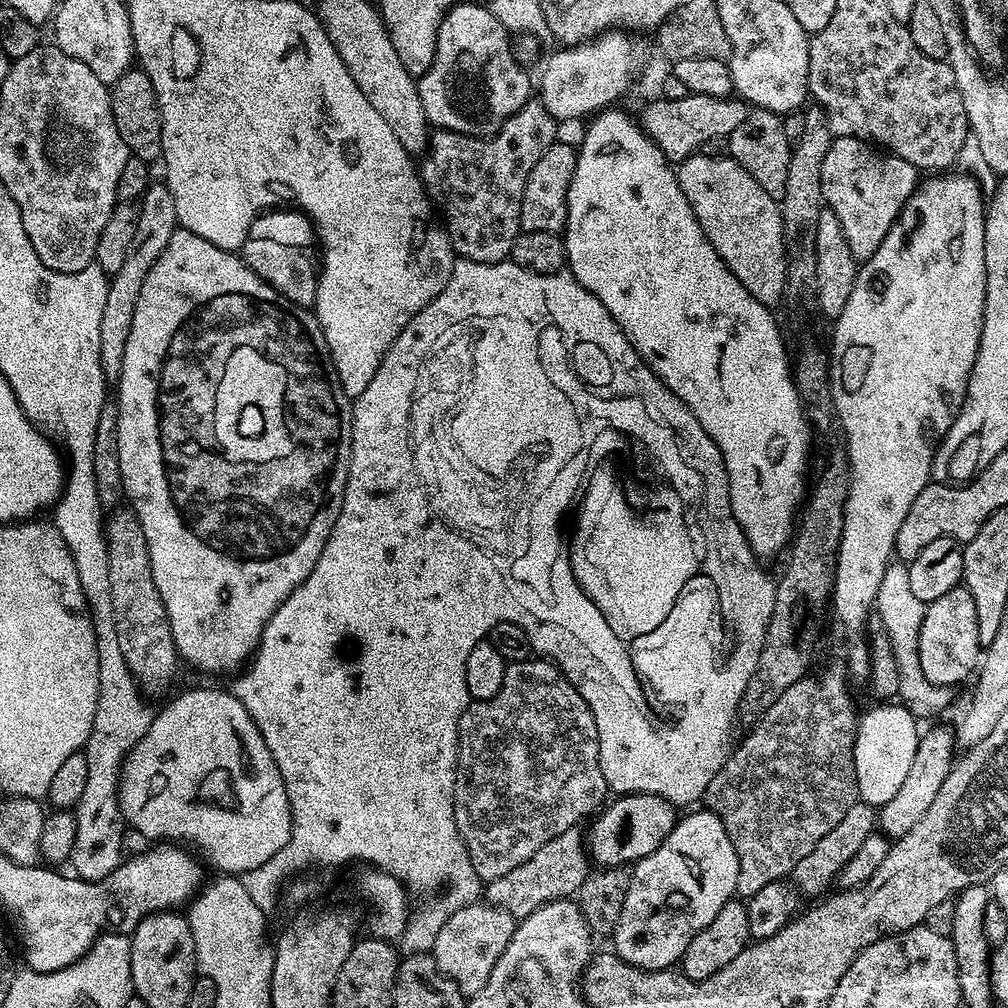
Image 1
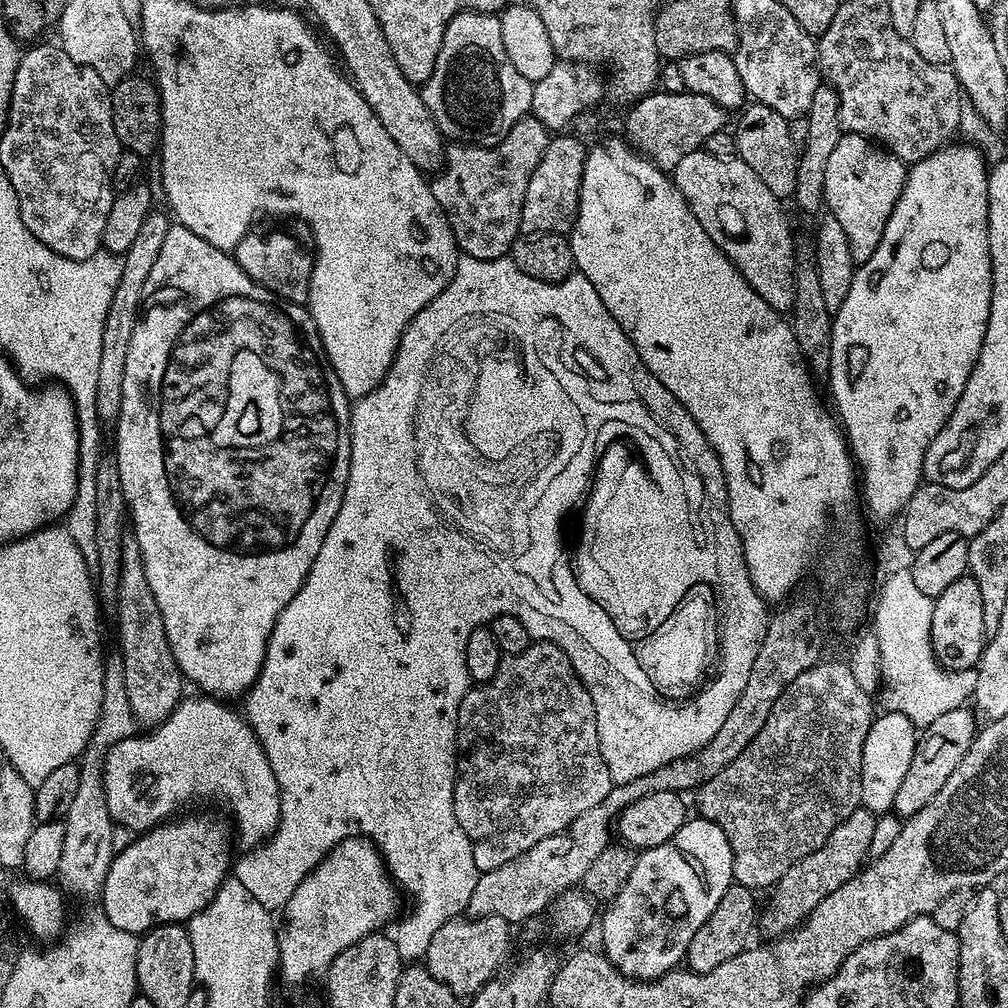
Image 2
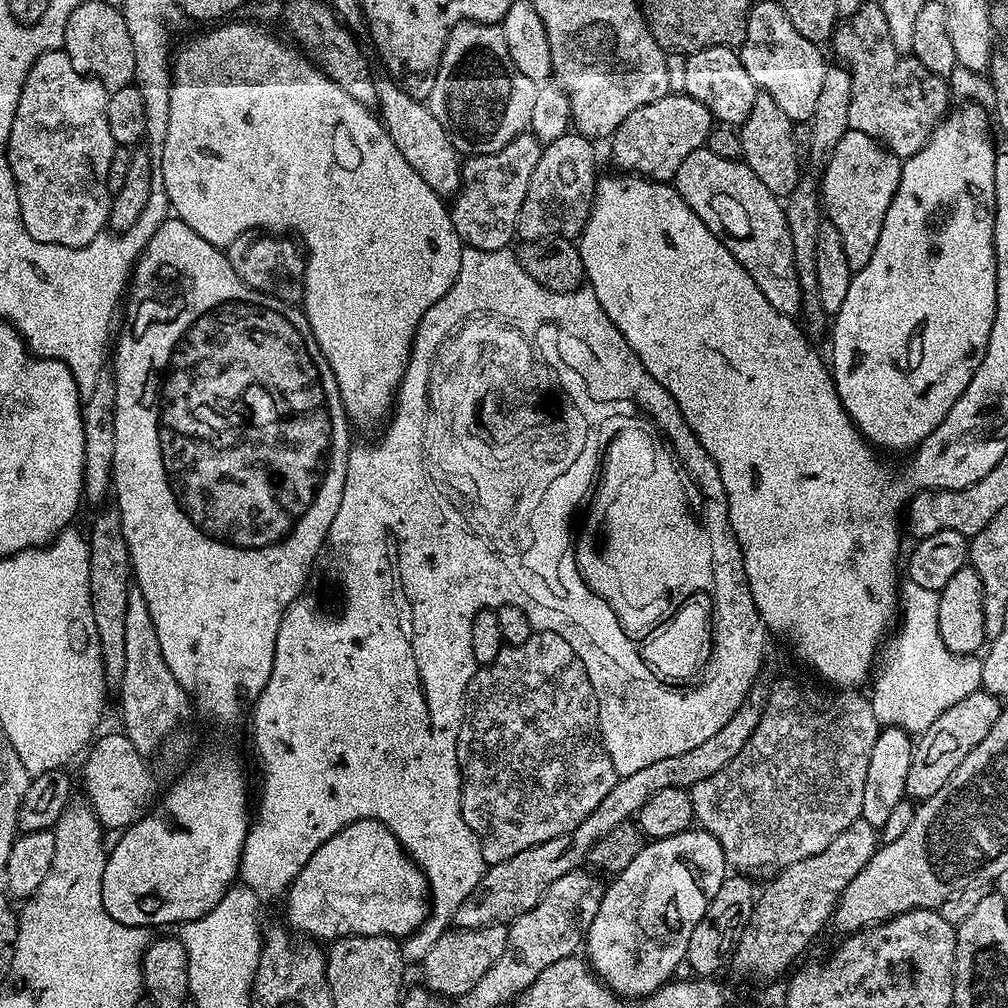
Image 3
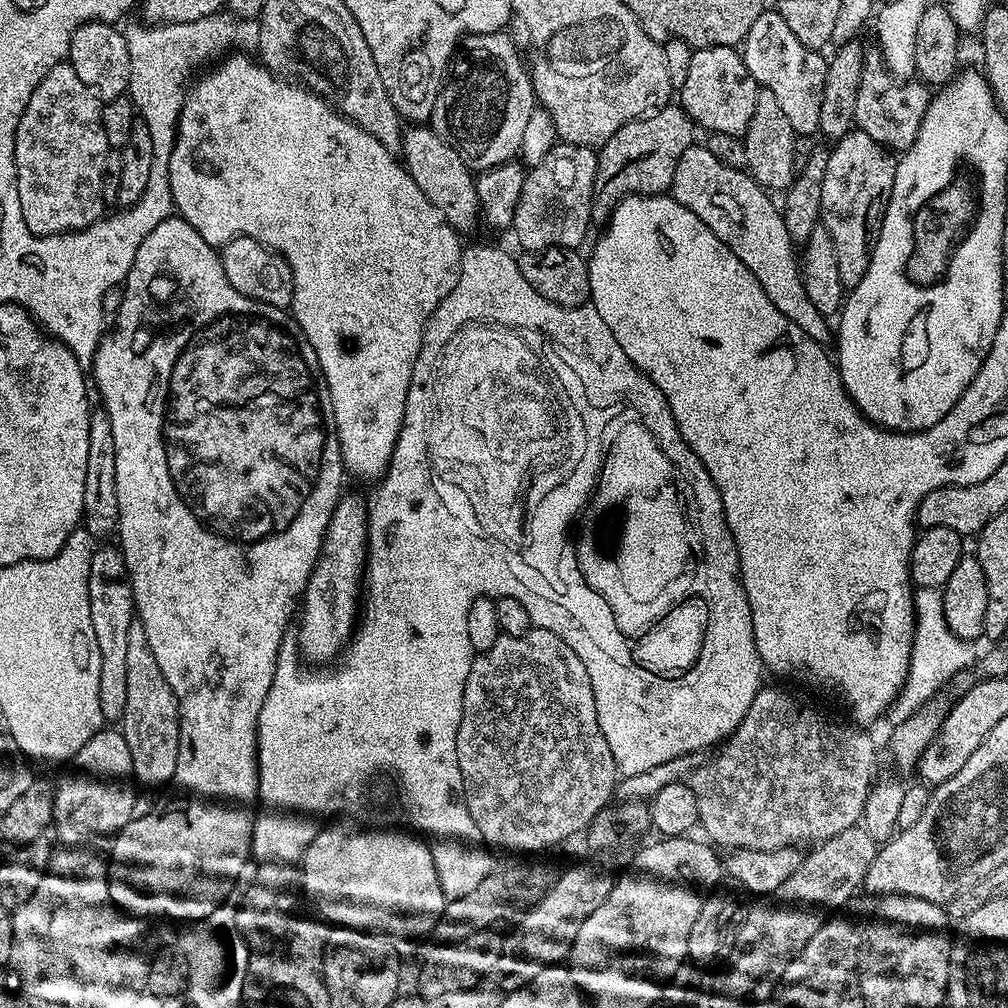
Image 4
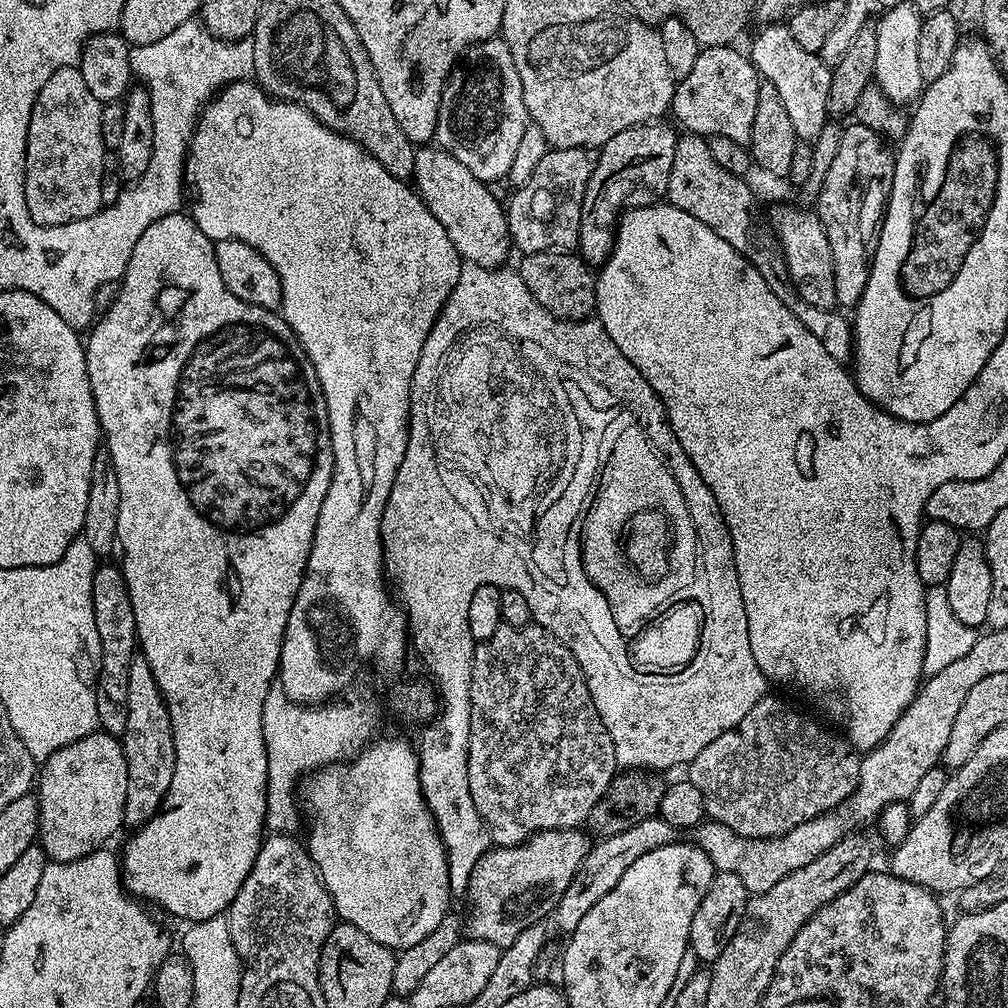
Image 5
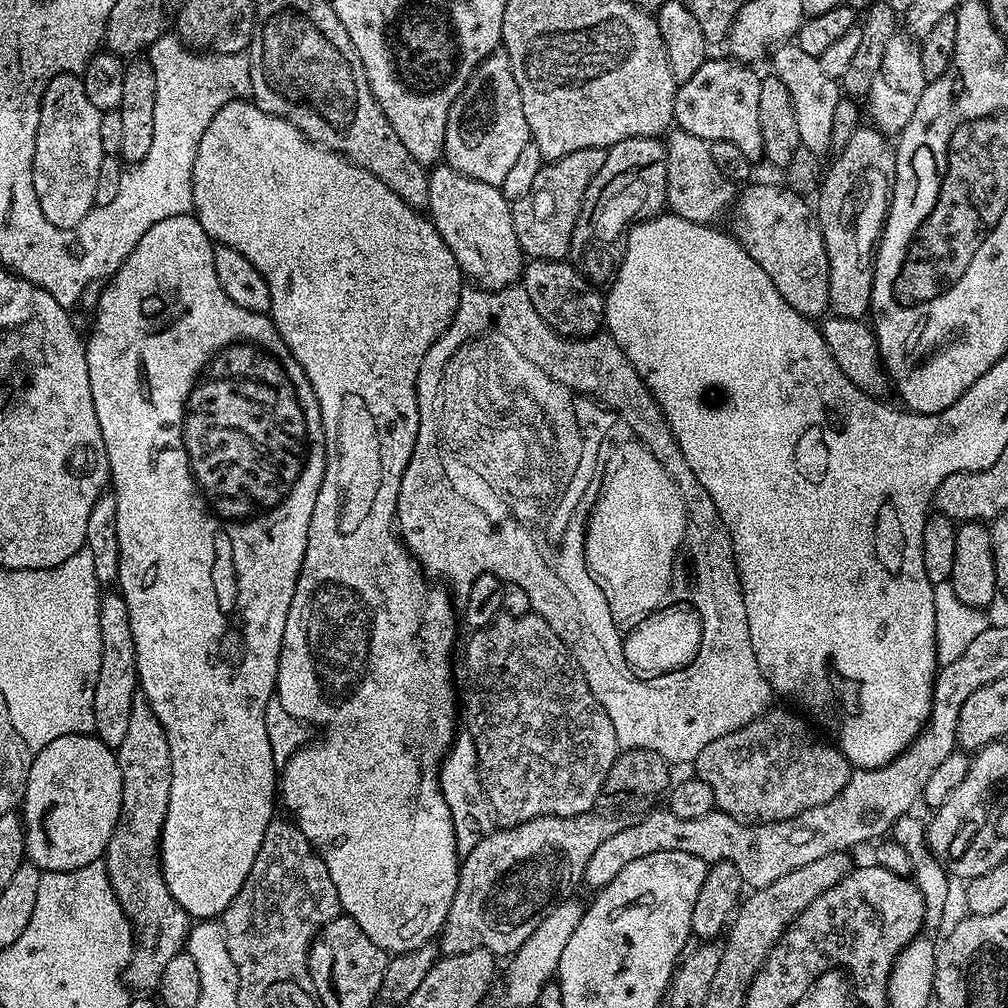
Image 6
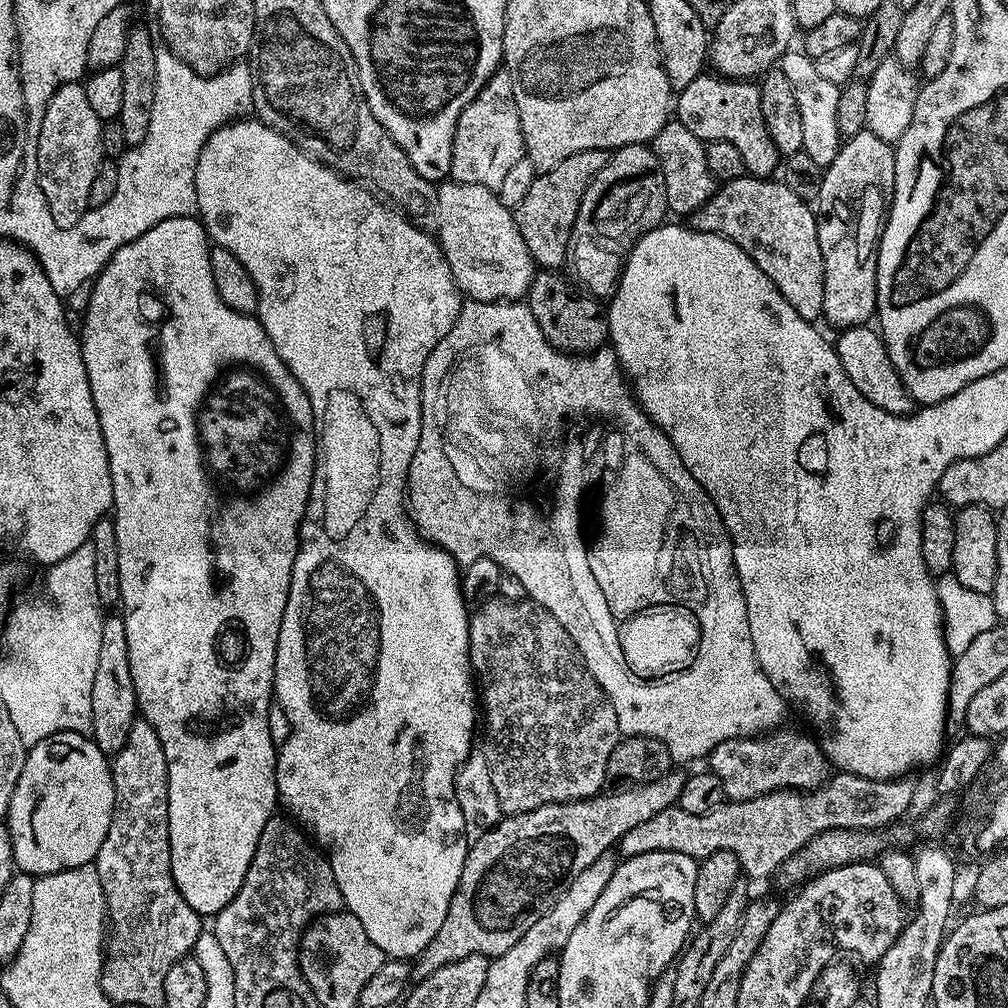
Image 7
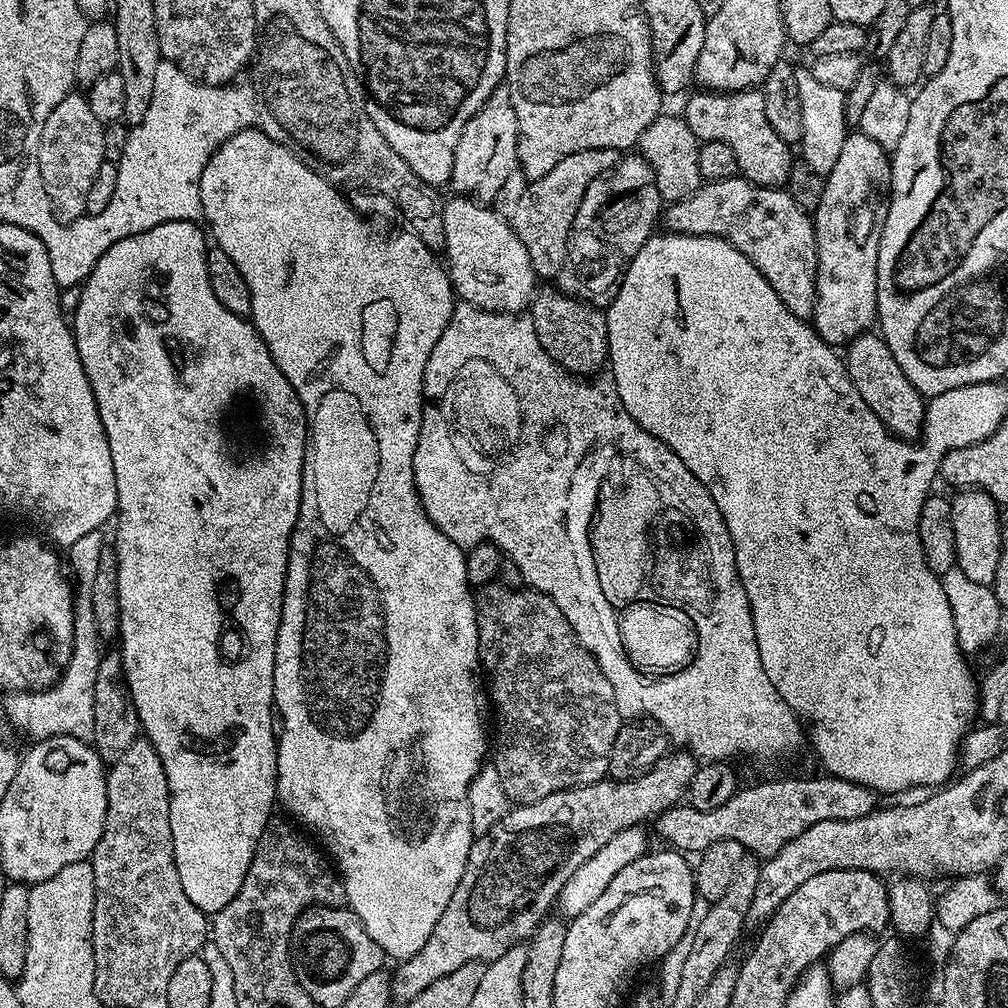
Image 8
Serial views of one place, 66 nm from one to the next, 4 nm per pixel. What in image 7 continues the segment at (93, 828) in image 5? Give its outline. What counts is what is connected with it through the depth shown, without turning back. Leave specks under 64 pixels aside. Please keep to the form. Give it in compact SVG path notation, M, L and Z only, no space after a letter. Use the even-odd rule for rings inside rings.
M59 732L39 740L27 749L24 769L8 803L6 823L12 839L12 853L17 869L33 878L49 876L62 870L80 868L95 861L114 818L114 782L109 757L98 750L91 735Z

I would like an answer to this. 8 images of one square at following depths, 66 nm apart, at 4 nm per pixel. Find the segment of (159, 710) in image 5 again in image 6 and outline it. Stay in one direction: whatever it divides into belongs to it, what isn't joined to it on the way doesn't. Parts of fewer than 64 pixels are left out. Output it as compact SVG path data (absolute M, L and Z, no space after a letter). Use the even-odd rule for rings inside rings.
M138 698L130 706L130 727L126 733L126 739L122 746L115 749L118 758L118 766L122 770L122 810L116 823L114 834L108 843L108 849L104 851L102 863L108 872L108 881L122 906L122 910L128 915L128 921L132 924L134 933L134 947L132 949L132 961L124 968L123 981L129 989L140 994L148 994L159 989L162 970L166 970L166 962L174 958L174 954L185 951L188 943L188 929L190 917L178 902L174 902L174 896L164 881L164 872L160 868L160 839L162 838L162 826L166 822L166 810L170 806L170 746L166 742L166 730L162 730L162 722L154 714L147 700Z

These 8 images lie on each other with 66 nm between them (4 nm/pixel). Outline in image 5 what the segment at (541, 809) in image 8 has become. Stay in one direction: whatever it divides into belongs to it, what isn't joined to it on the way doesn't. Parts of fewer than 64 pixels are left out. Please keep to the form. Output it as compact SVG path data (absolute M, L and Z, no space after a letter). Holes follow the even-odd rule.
M555 828L545 832L536 832L529 840L514 844L509 848L489 847L483 858L474 866L474 874L470 874L470 882L466 899L468 899L468 920L466 916L466 932L473 940L490 942L500 949L508 948L530 926L541 923L555 913L560 904L562 894L566 894L566 886L576 876L578 866L582 866L582 858L586 858L590 847L590 836L580 828Z

